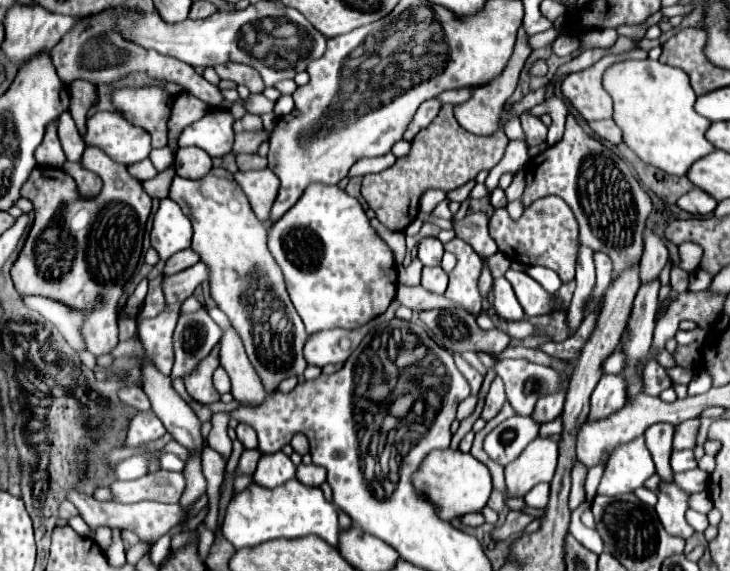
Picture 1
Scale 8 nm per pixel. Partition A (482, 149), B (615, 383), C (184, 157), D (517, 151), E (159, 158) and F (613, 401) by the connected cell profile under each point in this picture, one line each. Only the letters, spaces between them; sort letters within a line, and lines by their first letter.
A
B F
C
D
E

